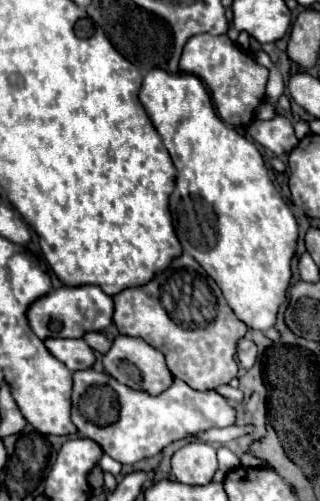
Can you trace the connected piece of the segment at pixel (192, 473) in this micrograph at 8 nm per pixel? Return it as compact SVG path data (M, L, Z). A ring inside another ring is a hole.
M187 442L171 456L171 474L183 484L209 484L215 470L215 448L207 442Z

